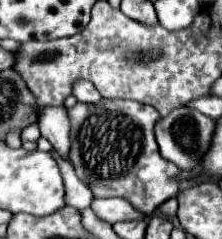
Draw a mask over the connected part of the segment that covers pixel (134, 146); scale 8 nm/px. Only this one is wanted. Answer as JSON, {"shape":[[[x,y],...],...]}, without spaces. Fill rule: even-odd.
{"shape":[[[102,100],[100,104],[78,102],[74,108],[68,108],[68,118],[72,122],[70,162],[74,164],[78,178],[92,188],[96,198],[120,196],[130,200],[134,208],[150,216],[162,202],[166,202],[168,198],[180,192],[182,170],[160,156],[158,144],[154,140],[154,126],[160,120],[160,114],[156,108],[134,102],[134,100]]]}

